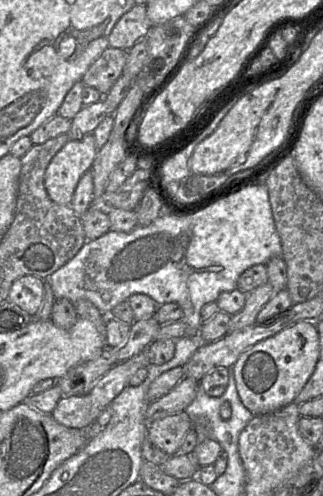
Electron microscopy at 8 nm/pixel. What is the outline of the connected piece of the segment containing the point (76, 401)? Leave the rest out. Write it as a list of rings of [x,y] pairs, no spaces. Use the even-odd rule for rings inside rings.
[[[88,394],[62,397],[51,415],[66,427],[84,429],[96,423],[100,413]]]

